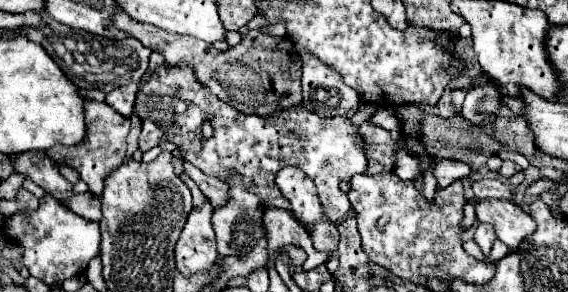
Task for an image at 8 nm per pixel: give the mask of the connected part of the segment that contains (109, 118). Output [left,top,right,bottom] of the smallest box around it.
[46,102,130,196]

